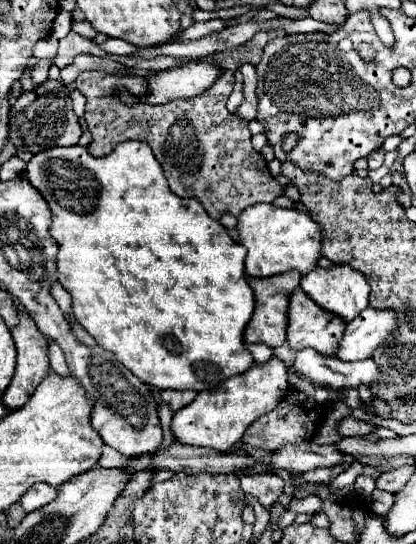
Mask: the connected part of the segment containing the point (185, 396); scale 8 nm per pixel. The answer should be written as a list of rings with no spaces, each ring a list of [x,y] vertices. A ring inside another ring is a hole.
[[[160,390],[160,400],[170,406],[172,412],[178,412],[180,408],[188,406],[196,398],[196,392],[192,390]]]

